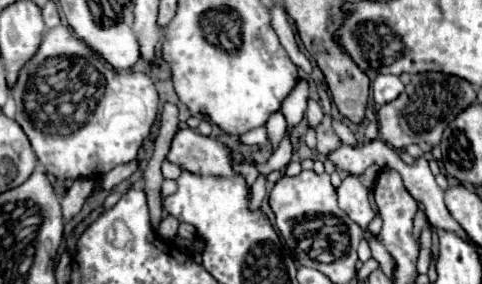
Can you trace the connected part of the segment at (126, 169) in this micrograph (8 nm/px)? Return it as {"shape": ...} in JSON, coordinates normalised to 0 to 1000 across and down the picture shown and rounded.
{"shape":[[[272,563],[272,570],[263,570],[259,585],[243,585],[243,592],[234,592],[230,606],[222,606],[222,613],[214,620],[214,669],[230,669],[239,648],[263,634],[263,627],[284,599],[284,585],[288,585],[288,563]]]}

